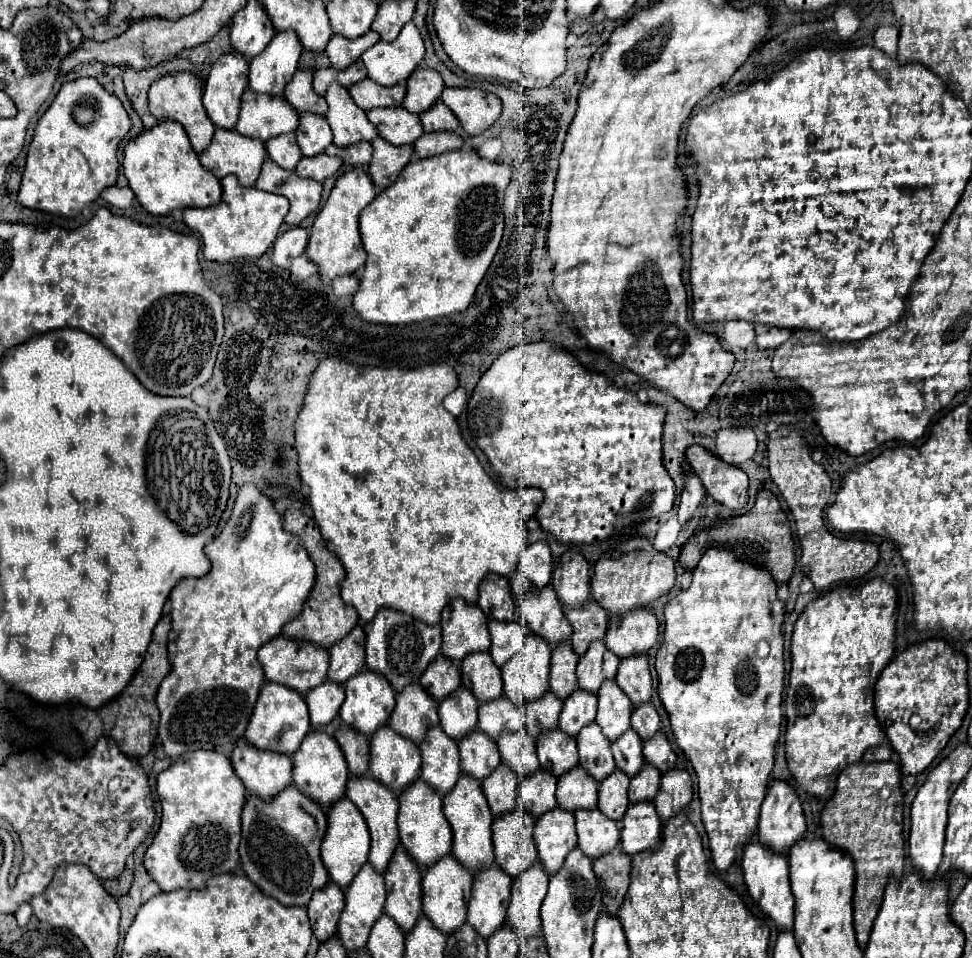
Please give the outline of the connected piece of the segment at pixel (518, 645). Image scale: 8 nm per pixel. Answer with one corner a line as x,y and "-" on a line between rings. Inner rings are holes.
489,622
491,648
489,654
495,666
505,666
509,658
513,658
523,648
527,628
519,622

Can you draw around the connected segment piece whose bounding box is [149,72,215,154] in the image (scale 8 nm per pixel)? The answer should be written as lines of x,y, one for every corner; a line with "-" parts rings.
177,72
177,74
165,76
157,82
153,82
153,86
149,88
149,110
151,110
151,114
159,122
167,122
167,120
179,122
185,128
185,132
191,140
191,146
197,154
207,150
207,146
213,138
213,132
215,132
215,126
207,118
207,112
201,104
201,92
203,92
201,80
195,74
189,74
189,72

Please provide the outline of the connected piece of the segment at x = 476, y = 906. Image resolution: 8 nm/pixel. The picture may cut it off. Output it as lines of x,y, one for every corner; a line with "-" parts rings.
495,864
475,876
467,908
467,922
473,926
473,930
477,930
481,938
487,940
497,932
497,928
505,924
511,886
513,880
503,870
497,870

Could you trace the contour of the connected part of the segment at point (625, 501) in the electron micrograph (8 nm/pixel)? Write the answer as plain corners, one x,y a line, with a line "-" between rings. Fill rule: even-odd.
539,342
539,344
523,344
507,350
501,354
491,368
481,376
477,382
469,404
467,404
467,420
469,420
469,430
475,440
475,444
485,452
485,456
491,462
493,472
497,474
499,482
505,488
513,486
533,486
545,492
545,498
539,506
537,522
539,526
549,532
555,540
577,546
577,544
591,544
591,542
605,542
609,540
615,532
623,532
629,526
641,524
647,518
653,518
655,514
665,514
673,508
675,504
675,484
667,470
663,468
663,448
661,448
661,428
663,428
663,418
665,418
665,408
663,406
651,406
651,404
641,404
635,394
615,388
609,380
605,380
601,374
591,374
579,366
579,362
565,350

